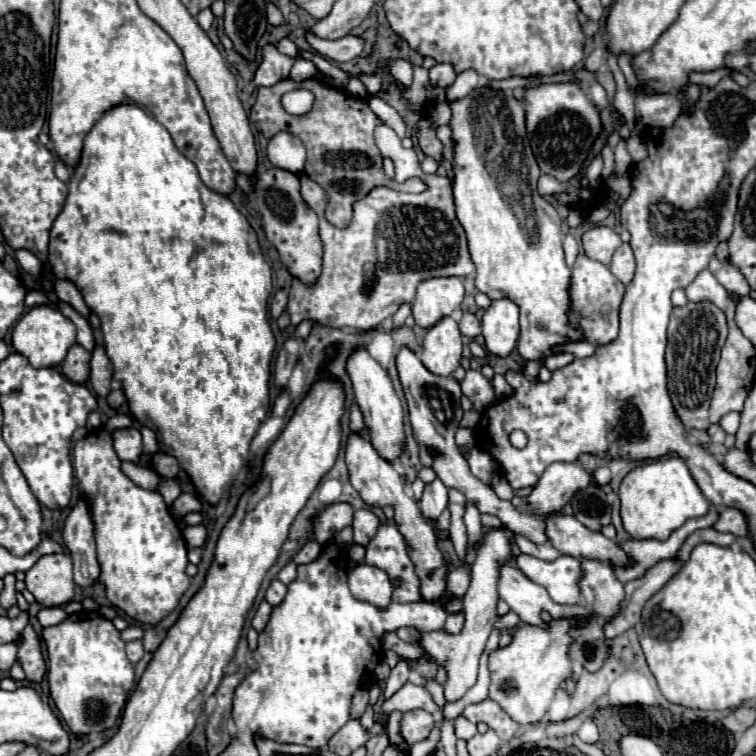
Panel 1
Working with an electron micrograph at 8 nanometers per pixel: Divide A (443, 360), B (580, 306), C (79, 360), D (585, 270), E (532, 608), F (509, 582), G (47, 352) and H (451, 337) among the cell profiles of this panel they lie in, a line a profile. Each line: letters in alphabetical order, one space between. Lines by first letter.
A H
B D
C
E F
G

